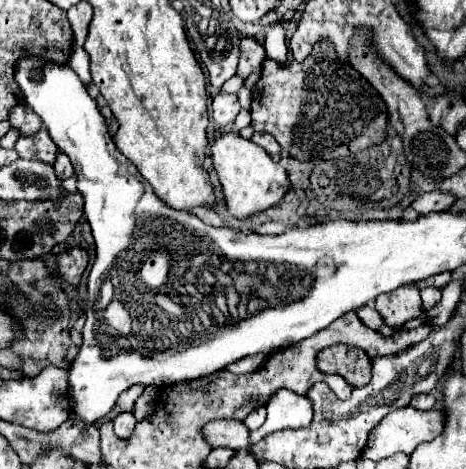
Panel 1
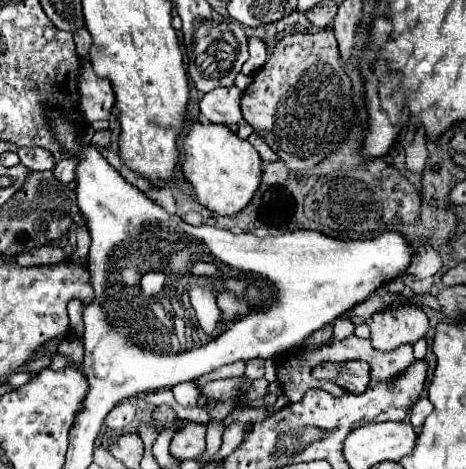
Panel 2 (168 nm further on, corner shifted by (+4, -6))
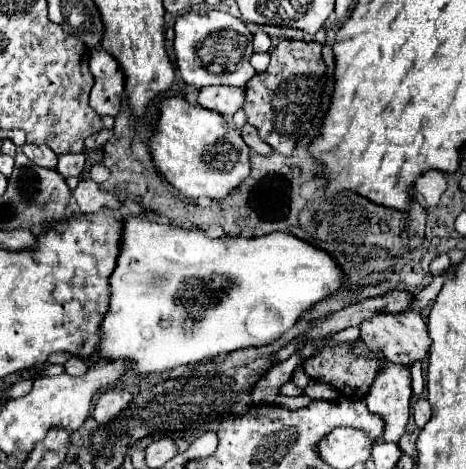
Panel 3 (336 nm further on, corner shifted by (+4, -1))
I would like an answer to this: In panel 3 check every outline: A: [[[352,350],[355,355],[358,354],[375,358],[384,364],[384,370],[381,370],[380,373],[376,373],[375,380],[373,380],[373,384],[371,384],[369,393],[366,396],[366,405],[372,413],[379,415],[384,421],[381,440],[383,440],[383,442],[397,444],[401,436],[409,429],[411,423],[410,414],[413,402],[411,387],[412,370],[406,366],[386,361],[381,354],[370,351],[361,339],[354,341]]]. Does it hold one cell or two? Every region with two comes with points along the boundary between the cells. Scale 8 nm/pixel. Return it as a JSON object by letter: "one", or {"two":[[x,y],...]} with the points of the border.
{"A":"one"}

